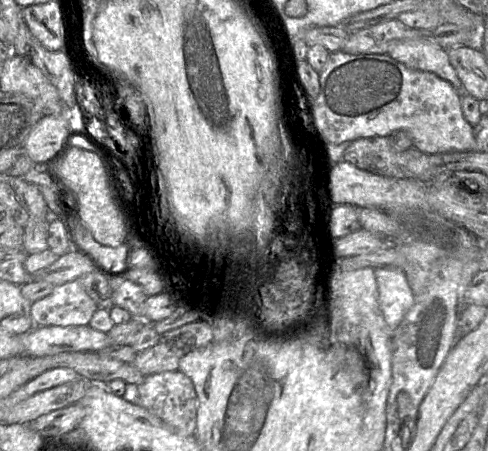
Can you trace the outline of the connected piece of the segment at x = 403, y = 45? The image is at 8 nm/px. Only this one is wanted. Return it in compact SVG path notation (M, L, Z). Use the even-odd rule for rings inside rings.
M396 40L390 43L387 54L408 68L436 74L462 92L461 81L449 61L448 52L441 46L422 40Z

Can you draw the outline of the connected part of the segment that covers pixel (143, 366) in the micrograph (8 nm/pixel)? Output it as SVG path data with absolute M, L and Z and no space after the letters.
M159 341L155 346L137 353L131 364L148 376L177 370L182 356L183 352L180 349Z

